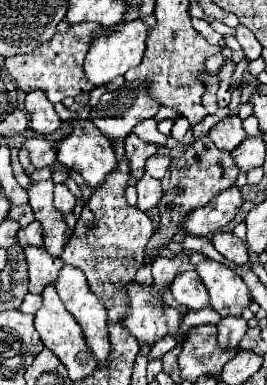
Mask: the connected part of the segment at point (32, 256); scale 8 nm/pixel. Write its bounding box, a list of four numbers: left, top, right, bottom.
[23,248,63,294]

